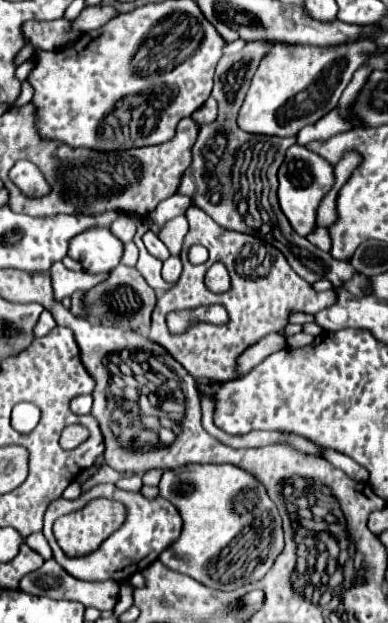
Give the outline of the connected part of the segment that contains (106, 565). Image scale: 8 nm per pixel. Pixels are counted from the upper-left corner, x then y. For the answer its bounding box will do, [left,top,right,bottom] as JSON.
[43,483,183,581]

